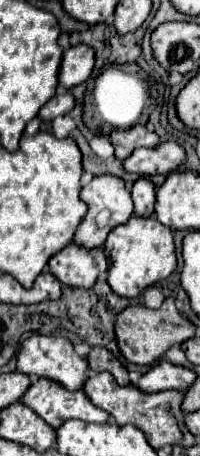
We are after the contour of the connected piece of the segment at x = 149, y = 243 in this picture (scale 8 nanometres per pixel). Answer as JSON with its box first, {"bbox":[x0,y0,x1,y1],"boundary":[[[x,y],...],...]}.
{"bbox":[104,215,176,297],"boundary":[[[132,215],[128,223],[114,227],[104,243],[108,255],[108,283],[114,293],[122,297],[138,297],[146,287],[166,279],[176,269],[172,231],[164,227],[154,215],[138,217]]]}

